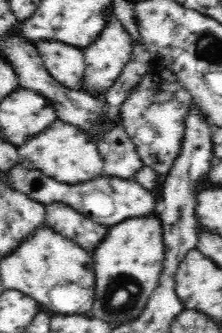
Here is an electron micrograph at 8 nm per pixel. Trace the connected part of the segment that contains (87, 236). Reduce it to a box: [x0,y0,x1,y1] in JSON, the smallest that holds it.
[46,204,109,252]

